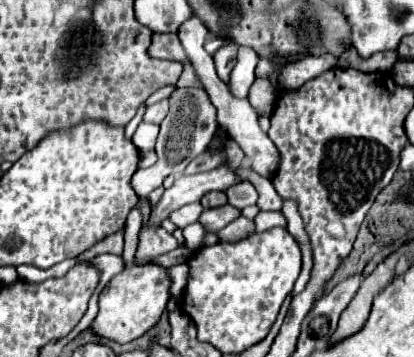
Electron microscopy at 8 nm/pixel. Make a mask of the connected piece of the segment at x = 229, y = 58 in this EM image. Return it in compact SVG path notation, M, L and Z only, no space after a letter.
M224 38L224 46L218 48L218 52L214 54L216 72L218 72L218 76L220 76L224 82L228 82L230 70L232 70L232 66L236 64L236 50L238 50L236 42L230 42L230 40Z

